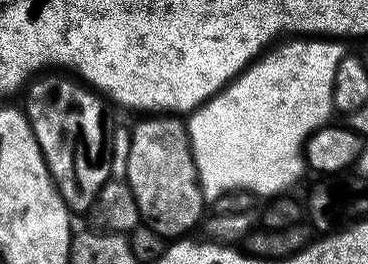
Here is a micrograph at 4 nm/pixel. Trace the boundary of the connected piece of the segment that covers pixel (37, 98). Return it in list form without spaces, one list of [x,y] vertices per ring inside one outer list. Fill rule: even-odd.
[[[49,72],[44,76],[34,77],[28,83],[24,94],[25,116],[31,124],[31,132],[35,132],[35,140],[39,140],[43,160],[47,164],[53,183],[57,185],[57,190],[61,193],[61,199],[69,205],[70,211],[88,211],[96,201],[97,194],[111,178],[111,174],[109,174],[109,142],[105,139],[106,103],[103,101],[102,95],[76,77],[66,76],[61,72]]]

